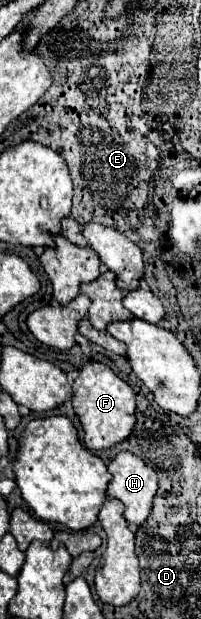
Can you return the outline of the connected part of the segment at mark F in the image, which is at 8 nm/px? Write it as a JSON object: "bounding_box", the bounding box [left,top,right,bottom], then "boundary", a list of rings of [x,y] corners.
{"bounding_box":[72,363,136,449],"boundary":[[[86,363],[72,385],[72,405],[86,431],[84,443],[88,449],[110,449],[126,441],[136,425],[136,397],[128,383],[124,383],[110,367],[102,363]]]}

